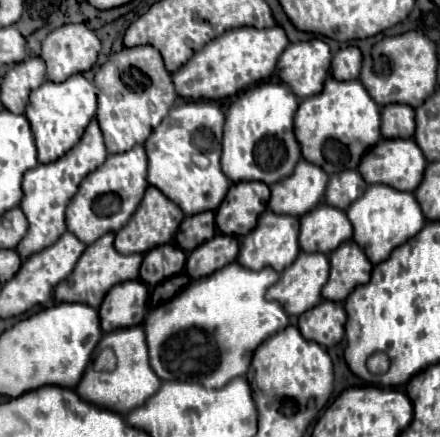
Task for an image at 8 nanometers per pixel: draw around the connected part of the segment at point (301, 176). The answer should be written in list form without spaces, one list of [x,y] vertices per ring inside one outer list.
[[[300,160],[294,172],[270,186],[272,196],[268,208],[276,214],[290,214],[302,216],[310,212],[324,196],[328,176],[322,168],[314,166],[312,162]]]

